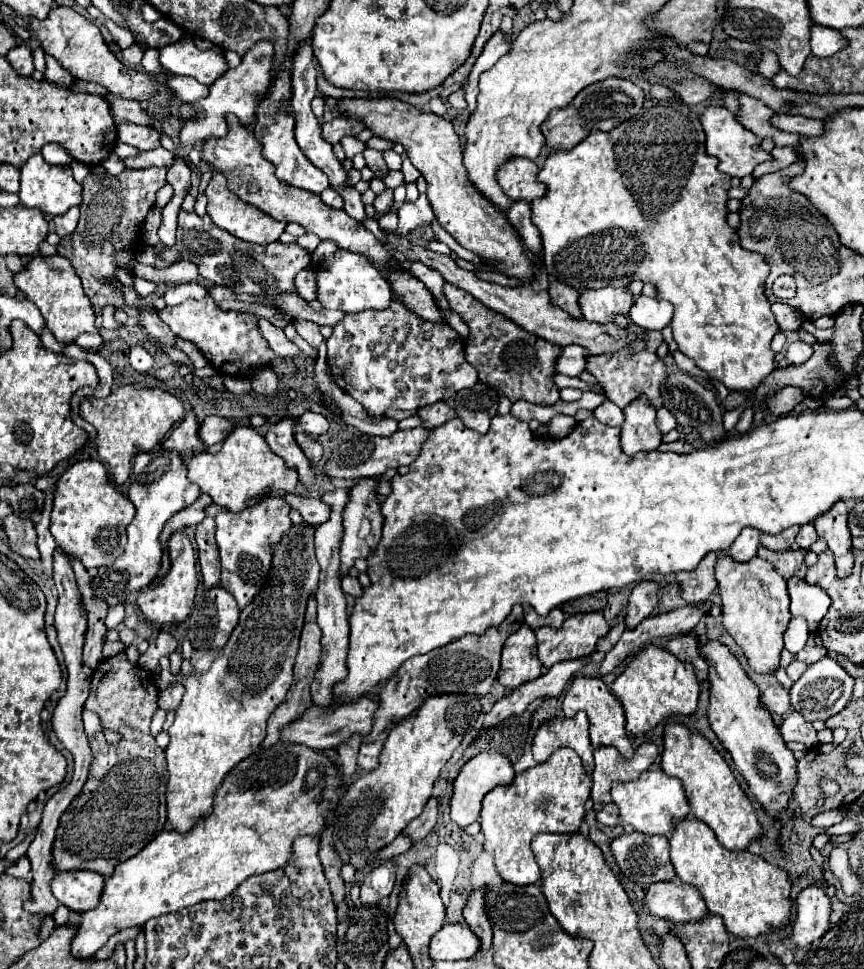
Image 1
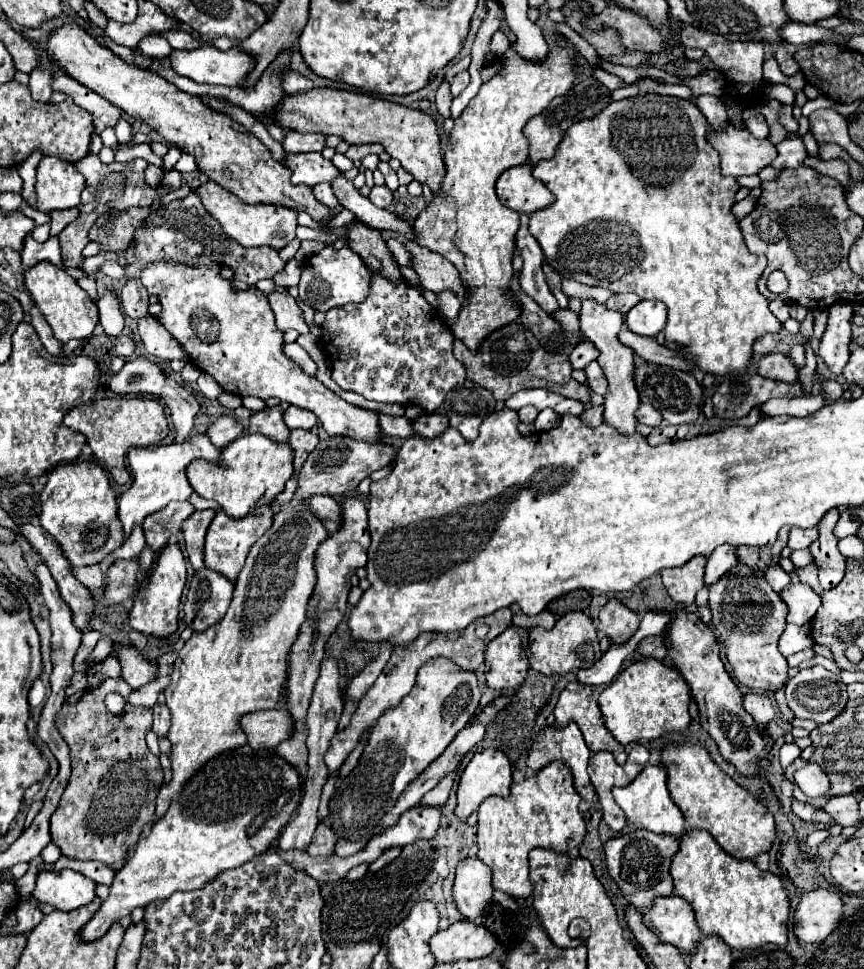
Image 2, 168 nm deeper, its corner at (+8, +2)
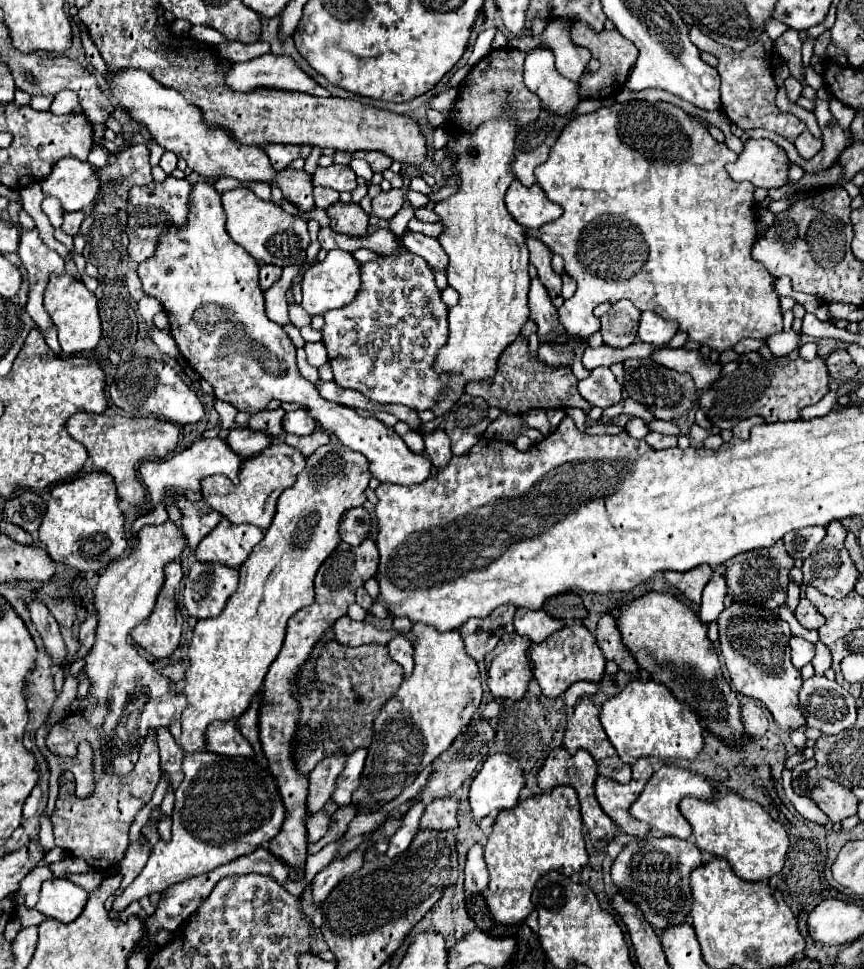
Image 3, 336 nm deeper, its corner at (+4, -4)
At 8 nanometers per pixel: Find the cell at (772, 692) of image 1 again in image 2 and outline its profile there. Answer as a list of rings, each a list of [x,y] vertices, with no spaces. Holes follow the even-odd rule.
[[[753,691],[745,693],[743,707],[759,727],[765,727],[775,717],[775,703],[769,695],[763,695],[763,693],[753,693]]]

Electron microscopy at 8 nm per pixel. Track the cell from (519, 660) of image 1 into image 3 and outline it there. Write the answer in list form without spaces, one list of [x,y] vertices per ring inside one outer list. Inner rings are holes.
[[[509,633],[509,635],[503,635],[499,645],[485,657],[487,675],[489,675],[487,685],[489,685],[491,693],[493,693],[493,697],[511,699],[511,701],[523,699],[523,695],[527,693],[527,683],[533,677],[531,667],[529,667],[529,659],[527,659],[529,645],[531,645],[531,641],[527,637],[521,637],[517,633]]]

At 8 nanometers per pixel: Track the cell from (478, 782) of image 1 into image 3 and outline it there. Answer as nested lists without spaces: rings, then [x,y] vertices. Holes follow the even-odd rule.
[[[495,753],[487,757],[481,771],[471,781],[471,817],[479,821],[493,811],[515,807],[523,785],[523,769],[517,759],[505,753]]]

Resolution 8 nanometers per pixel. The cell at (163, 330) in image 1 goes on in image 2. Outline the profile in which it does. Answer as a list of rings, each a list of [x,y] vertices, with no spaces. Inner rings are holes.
[[[127,279],[123,291],[121,291],[121,307],[123,311],[133,317],[133,319],[139,319],[139,317],[145,317],[147,315],[147,303],[149,299],[149,293],[147,289],[143,287],[143,283],[139,279]]]

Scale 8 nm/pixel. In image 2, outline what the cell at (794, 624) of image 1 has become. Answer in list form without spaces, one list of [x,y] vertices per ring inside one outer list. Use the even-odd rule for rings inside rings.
[[[787,623],[781,639],[779,639],[779,651],[789,657],[793,653],[799,653],[807,647],[813,645],[813,637],[811,637],[811,631],[809,627],[799,627],[799,625],[791,625]]]

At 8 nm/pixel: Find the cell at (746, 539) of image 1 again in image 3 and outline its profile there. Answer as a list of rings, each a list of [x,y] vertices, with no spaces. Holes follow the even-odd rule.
[[[717,567],[711,581],[703,589],[699,609],[699,619],[703,623],[711,623],[719,617],[719,613],[725,607],[725,595],[727,595],[727,581],[723,579],[723,567]]]

